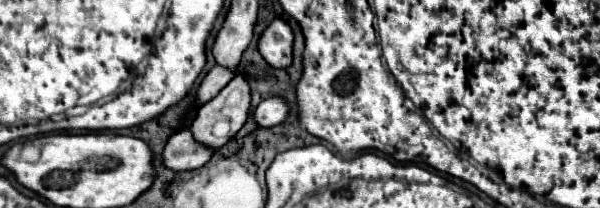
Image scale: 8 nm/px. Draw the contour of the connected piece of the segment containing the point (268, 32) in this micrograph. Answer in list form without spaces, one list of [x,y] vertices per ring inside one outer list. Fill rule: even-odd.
[[[273,19],[259,37],[259,53],[269,65],[281,69],[293,61],[293,31],[283,19]]]

